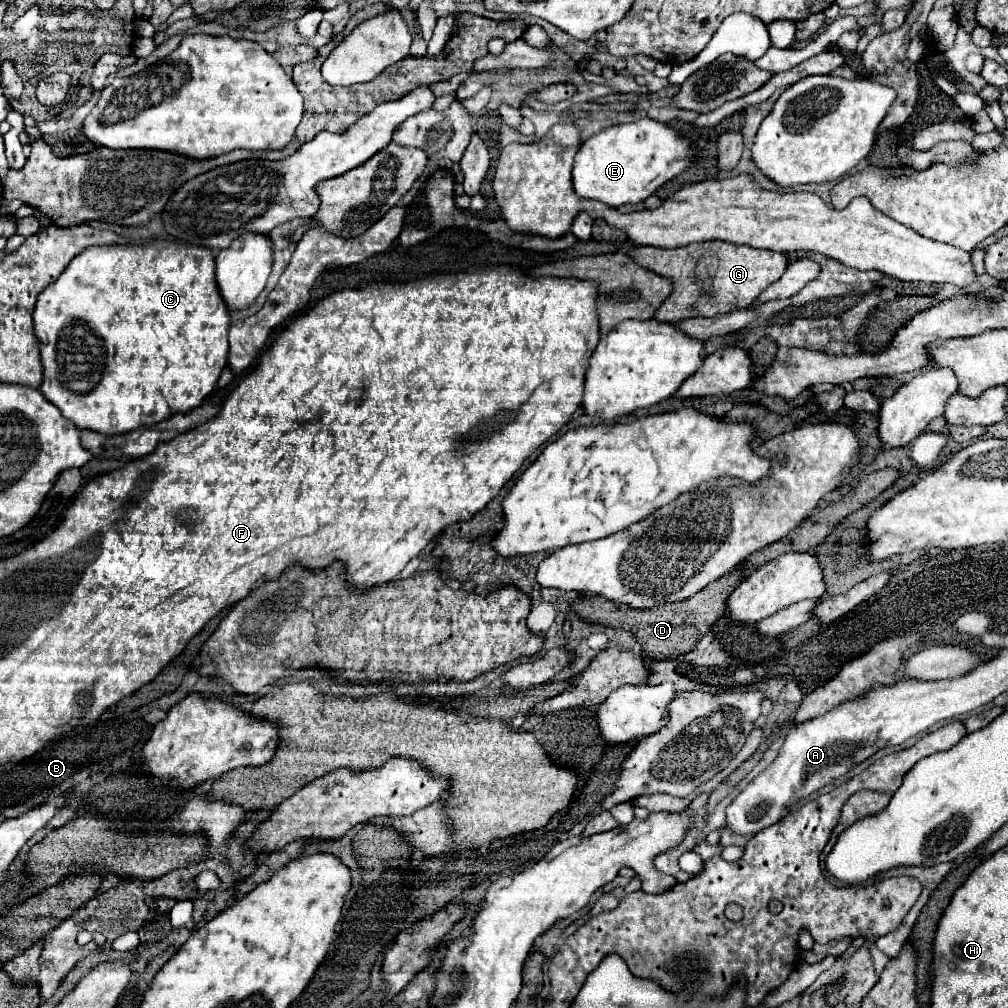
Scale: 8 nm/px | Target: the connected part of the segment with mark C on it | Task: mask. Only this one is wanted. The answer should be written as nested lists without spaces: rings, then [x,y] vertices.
[[[164,240],[146,244],[146,246],[136,246],[136,244],[92,246],[90,250],[84,250],[82,254],[78,254],[78,258],[70,262],[70,266],[60,274],[60,278],[40,292],[32,316],[34,316],[34,336],[38,338],[40,360],[44,366],[40,392],[48,402],[58,406],[62,416],[70,420],[78,430],[94,430],[106,436],[114,436],[114,434],[132,432],[140,426],[158,424],[180,412],[182,414],[190,412],[198,408],[204,402],[204,398],[212,392],[214,384],[220,378],[220,372],[226,366],[230,314],[226,314],[226,306],[222,306],[218,298],[218,288],[214,286],[214,254],[208,248],[178,246]]]

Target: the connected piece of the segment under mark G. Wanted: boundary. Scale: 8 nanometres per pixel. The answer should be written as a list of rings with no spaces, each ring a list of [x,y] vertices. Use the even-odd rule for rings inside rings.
[[[720,240],[690,244],[674,250],[640,246],[626,254],[638,266],[648,268],[654,274],[672,280],[672,294],[662,302],[660,310],[654,314],[658,322],[670,322],[670,324],[694,316],[718,316],[718,314],[728,314],[730,310],[744,310],[752,306],[760,296],[760,292],[764,292],[772,282],[776,282],[788,266],[788,258],[782,252],[756,250],[750,246],[738,246]],[[710,264],[716,264],[712,286],[710,286]]]

